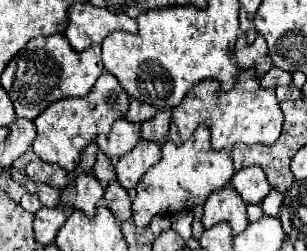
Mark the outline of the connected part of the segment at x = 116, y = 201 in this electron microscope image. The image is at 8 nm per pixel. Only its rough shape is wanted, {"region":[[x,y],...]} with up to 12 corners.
{"region":[[109,182],[103,204],[117,224],[131,218],[131,198],[119,182]]}

